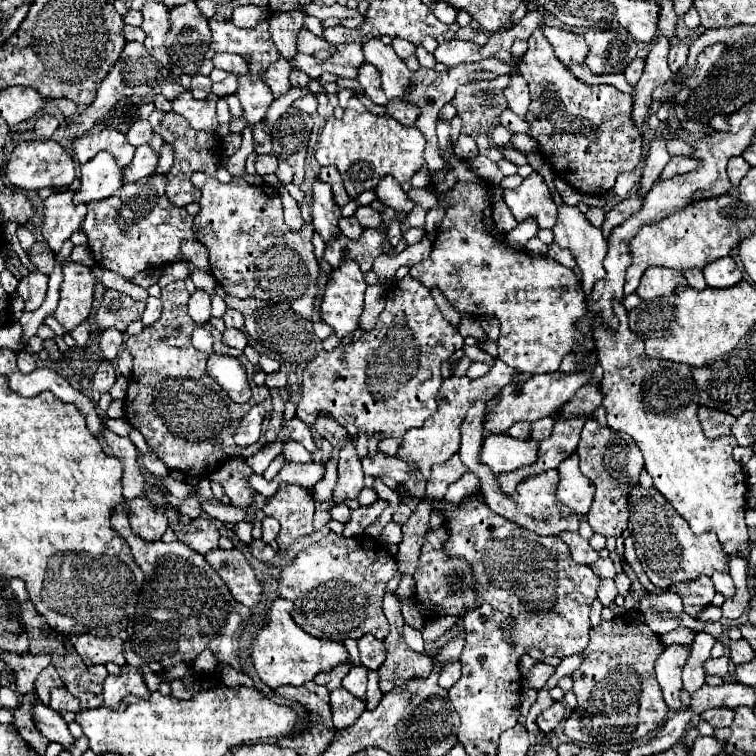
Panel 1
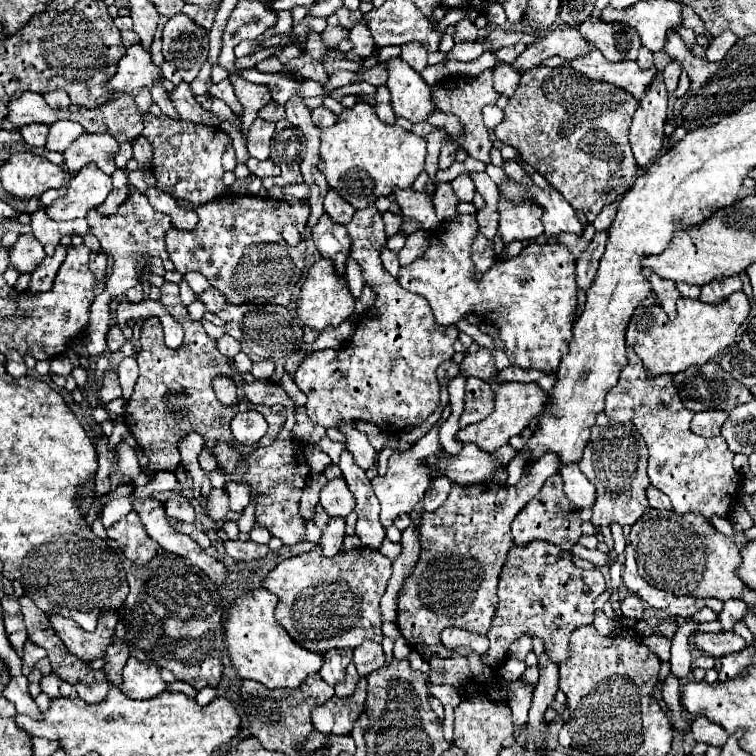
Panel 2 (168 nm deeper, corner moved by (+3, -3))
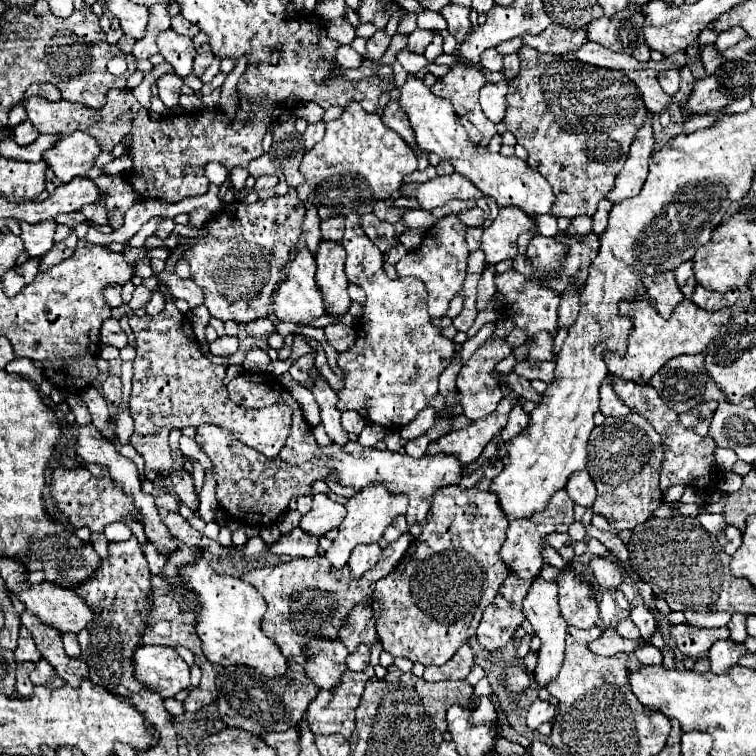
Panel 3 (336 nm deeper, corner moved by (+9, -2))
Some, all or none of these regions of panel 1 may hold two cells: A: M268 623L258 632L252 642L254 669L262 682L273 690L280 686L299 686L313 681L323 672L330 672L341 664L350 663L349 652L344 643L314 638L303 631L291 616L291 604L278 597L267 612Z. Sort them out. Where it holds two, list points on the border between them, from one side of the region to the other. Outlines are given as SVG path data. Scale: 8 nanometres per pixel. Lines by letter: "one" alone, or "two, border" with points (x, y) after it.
A: one

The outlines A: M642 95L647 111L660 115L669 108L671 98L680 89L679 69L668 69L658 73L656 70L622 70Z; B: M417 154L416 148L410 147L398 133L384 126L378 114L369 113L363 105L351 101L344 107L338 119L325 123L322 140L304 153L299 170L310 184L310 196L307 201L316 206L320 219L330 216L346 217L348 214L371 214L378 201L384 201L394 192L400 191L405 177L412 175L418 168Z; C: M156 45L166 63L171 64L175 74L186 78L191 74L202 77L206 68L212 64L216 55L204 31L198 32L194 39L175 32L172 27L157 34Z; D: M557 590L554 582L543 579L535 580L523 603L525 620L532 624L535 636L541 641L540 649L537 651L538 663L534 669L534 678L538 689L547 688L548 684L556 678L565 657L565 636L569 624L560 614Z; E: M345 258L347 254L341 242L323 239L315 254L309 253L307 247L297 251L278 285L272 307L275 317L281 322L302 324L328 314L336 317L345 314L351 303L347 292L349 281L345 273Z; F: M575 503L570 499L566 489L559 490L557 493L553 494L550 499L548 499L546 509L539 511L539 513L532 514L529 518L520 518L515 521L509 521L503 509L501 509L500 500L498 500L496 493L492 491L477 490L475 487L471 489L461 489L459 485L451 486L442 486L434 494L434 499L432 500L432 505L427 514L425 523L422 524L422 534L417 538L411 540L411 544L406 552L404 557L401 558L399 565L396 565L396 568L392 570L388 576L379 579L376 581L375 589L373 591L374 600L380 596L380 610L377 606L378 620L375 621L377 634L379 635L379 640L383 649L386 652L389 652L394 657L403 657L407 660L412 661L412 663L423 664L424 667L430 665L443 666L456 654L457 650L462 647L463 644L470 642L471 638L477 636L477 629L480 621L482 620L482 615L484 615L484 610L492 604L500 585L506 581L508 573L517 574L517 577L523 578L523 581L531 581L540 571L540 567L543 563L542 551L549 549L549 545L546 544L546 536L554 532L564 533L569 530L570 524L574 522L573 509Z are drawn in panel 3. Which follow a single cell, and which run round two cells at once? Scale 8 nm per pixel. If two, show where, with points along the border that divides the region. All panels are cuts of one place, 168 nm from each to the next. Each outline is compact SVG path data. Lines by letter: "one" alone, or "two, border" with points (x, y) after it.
A: two, border (658, 73), (656, 79), (659, 85), (671, 97)
B: one
C: two, border (193, 39), (195, 47), (195, 56), (192, 64), (193, 72)
D: one
E: two, border (315, 254), (315, 282), (329, 313)
F: two, border (509, 521), (505, 537), (499, 549), (499, 555), (510, 571)

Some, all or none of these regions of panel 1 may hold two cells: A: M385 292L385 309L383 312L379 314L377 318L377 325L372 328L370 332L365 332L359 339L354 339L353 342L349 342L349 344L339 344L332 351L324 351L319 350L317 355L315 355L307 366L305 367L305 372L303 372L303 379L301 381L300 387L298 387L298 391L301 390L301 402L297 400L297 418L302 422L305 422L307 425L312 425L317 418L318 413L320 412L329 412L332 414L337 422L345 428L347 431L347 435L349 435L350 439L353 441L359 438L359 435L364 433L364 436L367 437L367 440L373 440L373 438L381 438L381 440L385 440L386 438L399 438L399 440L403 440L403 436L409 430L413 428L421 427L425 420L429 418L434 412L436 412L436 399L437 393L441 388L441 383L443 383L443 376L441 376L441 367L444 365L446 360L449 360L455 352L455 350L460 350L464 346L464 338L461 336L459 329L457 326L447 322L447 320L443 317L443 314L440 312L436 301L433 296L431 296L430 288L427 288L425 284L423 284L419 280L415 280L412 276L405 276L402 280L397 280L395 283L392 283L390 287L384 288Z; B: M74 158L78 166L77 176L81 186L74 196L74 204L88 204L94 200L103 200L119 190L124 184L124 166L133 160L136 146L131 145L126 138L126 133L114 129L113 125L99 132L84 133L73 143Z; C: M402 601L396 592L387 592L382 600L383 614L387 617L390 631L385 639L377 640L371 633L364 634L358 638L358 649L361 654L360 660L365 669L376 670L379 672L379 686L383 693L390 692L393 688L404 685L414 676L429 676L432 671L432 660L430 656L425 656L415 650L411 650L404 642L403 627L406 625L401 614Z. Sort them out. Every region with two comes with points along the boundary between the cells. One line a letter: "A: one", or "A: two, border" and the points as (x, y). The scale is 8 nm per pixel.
A: one
B: two, border (79, 165), (91, 159), (99, 151), (105, 150), (111, 153), (123, 167)
C: two, border (382, 641), (385, 656), (376, 670)

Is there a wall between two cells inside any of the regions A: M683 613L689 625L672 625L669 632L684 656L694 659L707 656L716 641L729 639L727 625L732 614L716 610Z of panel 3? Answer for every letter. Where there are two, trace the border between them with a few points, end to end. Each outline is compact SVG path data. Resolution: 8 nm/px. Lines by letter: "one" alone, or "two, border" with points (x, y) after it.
A: two, border (689, 625), (708, 627), (726, 627)

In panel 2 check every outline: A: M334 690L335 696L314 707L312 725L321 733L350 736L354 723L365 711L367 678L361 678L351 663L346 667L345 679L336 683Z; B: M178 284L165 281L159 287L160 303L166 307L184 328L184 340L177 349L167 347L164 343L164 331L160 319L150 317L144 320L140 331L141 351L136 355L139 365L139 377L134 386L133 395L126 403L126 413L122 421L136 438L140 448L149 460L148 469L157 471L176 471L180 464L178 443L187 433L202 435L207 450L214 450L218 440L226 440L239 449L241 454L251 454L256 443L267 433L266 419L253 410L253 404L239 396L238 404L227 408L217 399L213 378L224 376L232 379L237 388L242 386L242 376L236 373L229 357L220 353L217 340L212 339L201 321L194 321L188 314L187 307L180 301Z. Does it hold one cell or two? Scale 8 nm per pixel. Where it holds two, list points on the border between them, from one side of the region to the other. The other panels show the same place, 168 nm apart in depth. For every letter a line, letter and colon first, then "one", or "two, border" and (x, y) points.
A: two, border (360, 677), (351, 694), (344, 697), (334, 696)
B: two, border (251, 409), (239, 411), (231, 419), (229, 427), (231, 434), (241, 444), (255, 445)

